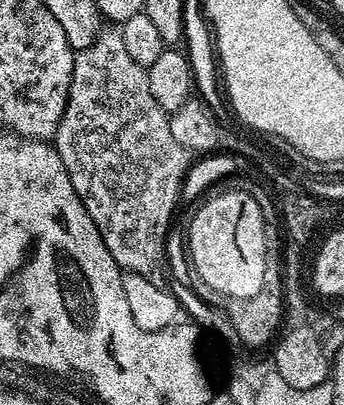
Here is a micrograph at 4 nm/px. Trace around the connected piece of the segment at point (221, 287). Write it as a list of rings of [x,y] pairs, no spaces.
[[[228,188],[224,194],[207,199],[204,207],[190,218],[192,227],[189,225],[186,231],[191,267],[215,291],[231,298],[249,298],[262,288],[266,264],[263,212],[247,189]]]

